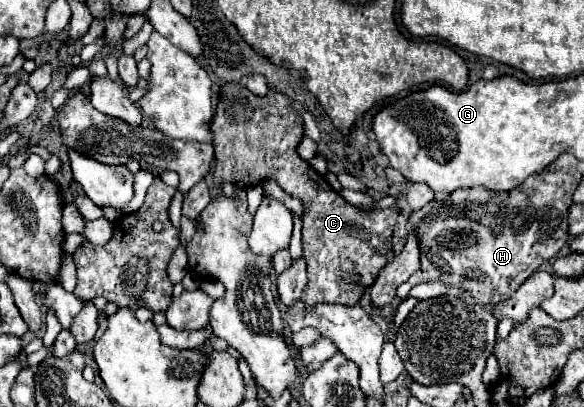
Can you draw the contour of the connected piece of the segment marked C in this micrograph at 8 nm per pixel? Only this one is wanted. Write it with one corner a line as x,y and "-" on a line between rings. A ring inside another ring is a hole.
221,83
219,89
219,103
215,109
215,117
211,123
213,133
213,147
215,147
215,165
211,167
213,181
219,187
221,181
229,181
233,185
249,187
261,183
265,177
273,177
279,187
297,197
303,203
302,243
303,257
307,261
307,285
301,293
301,301
307,305
313,303
341,303
341,305
355,305
369,283
373,283
375,275
381,267
391,259
391,235
397,223
397,205
391,209
379,209
373,213
359,213
351,207
339,193
335,193
323,175
313,171
313,167
297,155
297,145
303,139
303,119
293,109
293,101
281,93
269,93
265,97
253,95
247,87
239,83

